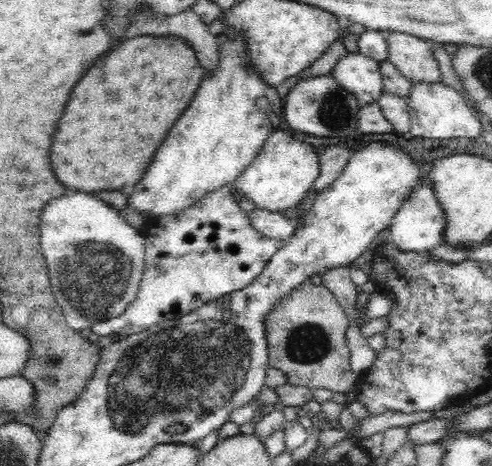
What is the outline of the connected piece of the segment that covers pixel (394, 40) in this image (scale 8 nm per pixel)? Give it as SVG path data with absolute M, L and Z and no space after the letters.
M391 32L386 34L388 58L407 79L436 84L442 82L442 72L429 43L411 34Z

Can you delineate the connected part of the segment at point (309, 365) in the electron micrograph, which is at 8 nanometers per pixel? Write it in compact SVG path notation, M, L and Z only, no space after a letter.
M310 280L300 284L298 289L285 297L265 319L266 340L269 351L269 367L286 374L288 384L305 386L306 388L327 388L333 392L342 392L355 389L357 375L352 371L350 348L346 343L346 332L349 320L344 310L338 305L332 292L324 285L315 285Z

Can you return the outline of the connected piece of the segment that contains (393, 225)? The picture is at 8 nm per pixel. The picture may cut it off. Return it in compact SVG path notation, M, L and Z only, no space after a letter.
M424 176L420 177L411 195L400 205L398 212L392 217L388 230L392 236L393 243L402 252L429 251L436 246L444 244L443 230L445 229L445 218L440 205L435 197L432 183Z

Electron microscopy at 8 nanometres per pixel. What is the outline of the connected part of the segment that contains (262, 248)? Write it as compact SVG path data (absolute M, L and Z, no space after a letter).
M232 184L221 186L212 192L208 191L202 199L182 212L148 217L148 220L145 220L142 235L146 242L146 270L140 281L140 292L122 316L94 324L91 329L92 339L112 336L123 339L155 327L154 324L186 316L196 308L202 308L204 304L222 300L232 292L246 288L264 270L266 263L278 250L279 242L260 234L252 227L247 212L243 211L238 205L239 202L232 197L234 190Z

